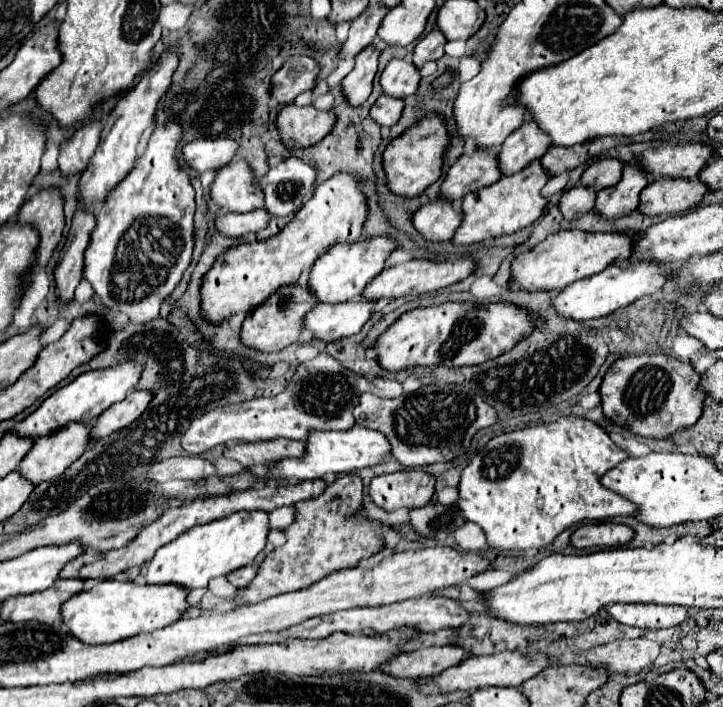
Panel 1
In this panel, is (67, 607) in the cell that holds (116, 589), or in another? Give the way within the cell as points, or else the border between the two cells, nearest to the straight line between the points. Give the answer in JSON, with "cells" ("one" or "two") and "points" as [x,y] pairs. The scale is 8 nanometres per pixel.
{"cells":"one","points":[[94,602]]}

